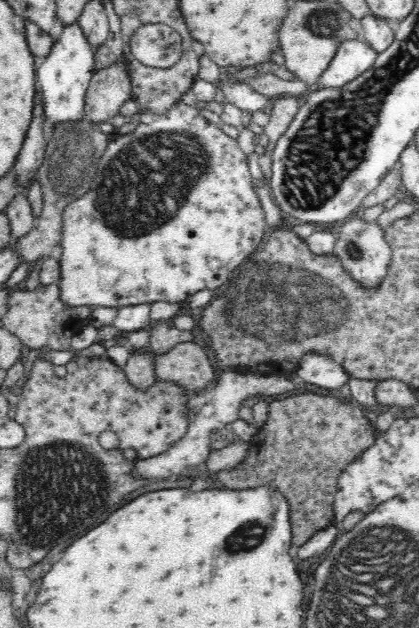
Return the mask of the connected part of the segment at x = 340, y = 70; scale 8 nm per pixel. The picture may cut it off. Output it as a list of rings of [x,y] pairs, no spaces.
[[[357,36],[347,37],[338,43],[334,56],[323,71],[322,87],[339,87],[361,75],[376,60],[377,50]]]

